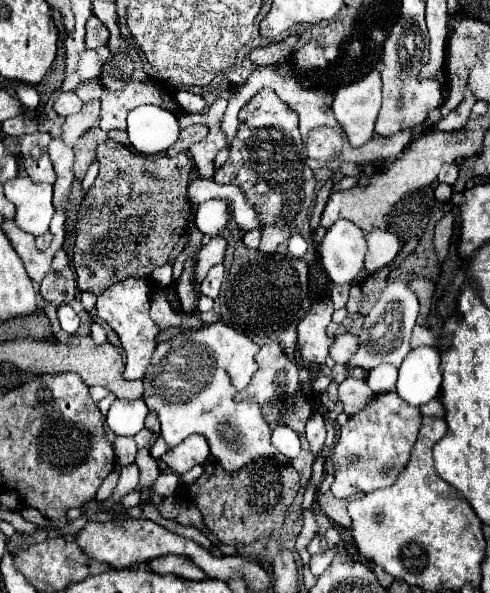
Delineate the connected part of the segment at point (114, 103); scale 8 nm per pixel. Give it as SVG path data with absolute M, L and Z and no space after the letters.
M131 81L123 91L111 93L103 91L101 97L101 121L99 127L103 131L113 131L113 129L125 129L125 117L131 109L139 105L159 105L169 109L169 103L173 101L171 95L155 89L153 85L147 85L143 81Z

